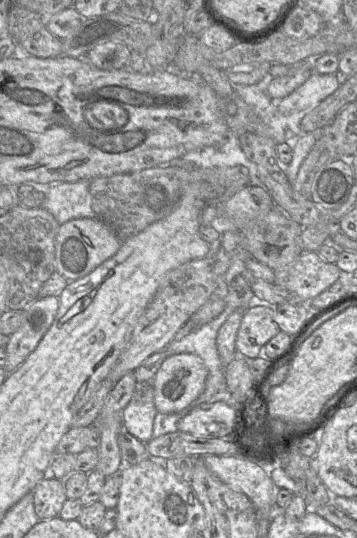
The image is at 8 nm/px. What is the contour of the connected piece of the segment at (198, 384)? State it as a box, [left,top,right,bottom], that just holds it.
[152,353,208,413]

